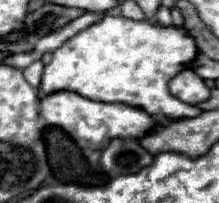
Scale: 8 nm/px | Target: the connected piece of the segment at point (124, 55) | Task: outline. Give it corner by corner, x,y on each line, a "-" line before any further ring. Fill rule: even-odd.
104,16
102,22
78,32
76,36
68,38
56,52
52,62
44,68
42,74
42,94
54,94
58,90
70,90
80,96
88,96
98,102
122,102
130,106
138,106
152,114
156,120
164,122
178,122
186,118
194,118
202,114
198,106
188,106
174,98
168,90
168,80
178,74
184,66
190,66
198,48
192,44
192,38
184,32
184,28
174,28
174,26
156,26
152,20
142,20
134,22
122,16

